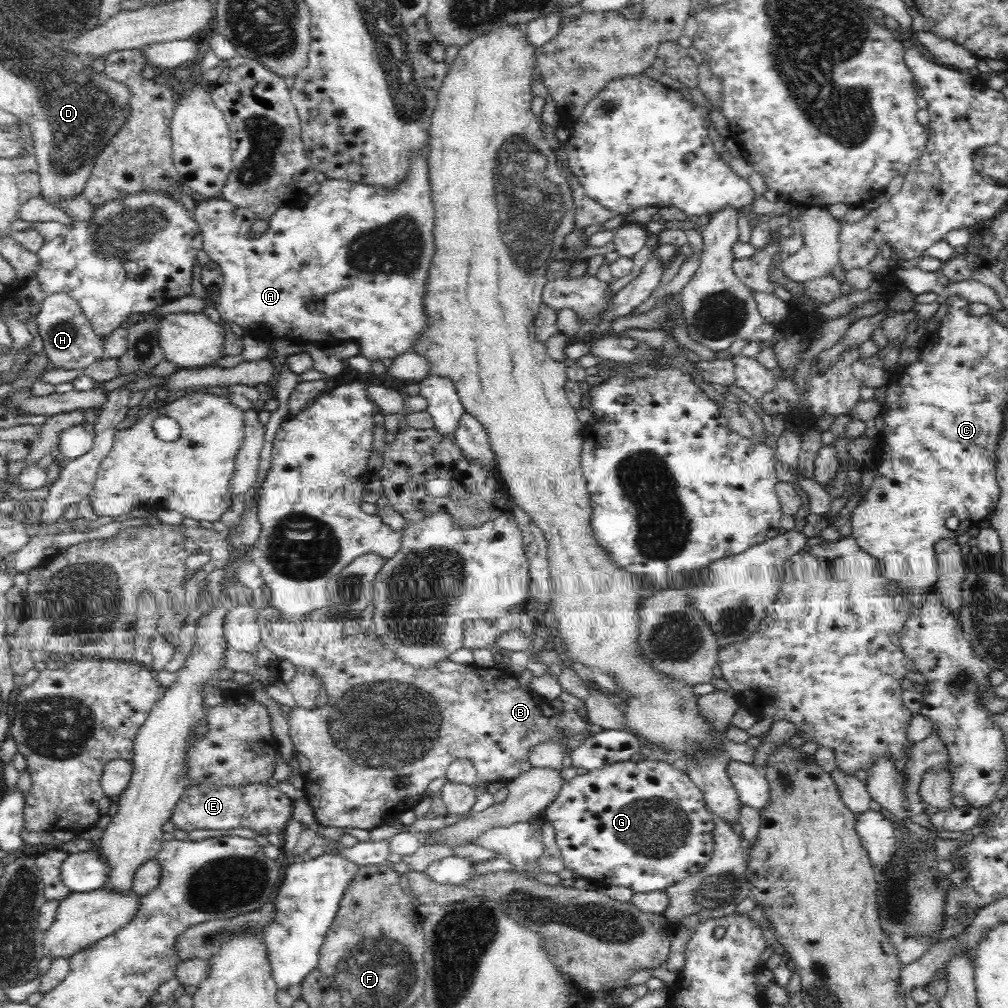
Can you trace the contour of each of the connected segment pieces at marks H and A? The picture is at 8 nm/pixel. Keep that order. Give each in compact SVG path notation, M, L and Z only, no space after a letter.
M54 293L41 302L37 314L38 334L42 351L54 369L77 370L80 373L90 364L104 359L105 337L98 336L79 304L66 293Z
M416 152L411 158L411 168L408 169L407 177L398 184L394 191L384 191L377 186L366 186L365 184L351 184L340 179L326 179L321 182L320 190L317 191L309 202L300 209L294 207L281 207L276 214L269 216L268 229L259 238L251 238L249 230L254 224L257 216L248 208L238 208L222 198L198 201L193 214L196 222L202 229L203 249L208 253L212 262L218 263L224 272L224 285L221 286L217 301L212 305L219 312L222 319L238 324L246 334L258 334L264 336L269 334L270 338L312 338L314 340L331 340L335 343L353 341L368 360L393 360L397 356L410 351L422 332L426 332L426 309L424 309L422 298L426 296L426 281L429 280L431 260L434 258L436 245L434 244L435 209L431 200L431 188L428 180L428 153Z

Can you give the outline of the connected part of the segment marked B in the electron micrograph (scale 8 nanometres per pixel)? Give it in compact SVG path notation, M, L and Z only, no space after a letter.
M250 556L242 558L236 562L236 576L239 583L251 590L250 605L258 612L257 624L261 635L261 643L264 647L270 649L270 652L274 653L278 658L288 659L294 666L299 669L313 671L321 679L322 685L329 701L326 706L322 708L304 709L300 708L298 704L291 708L291 711L285 714L288 722L288 734L294 744L294 751L302 752L310 760L310 768L306 774L302 774L304 777L304 787L301 791L301 796L306 798L313 808L314 817L316 822L324 827L334 826L341 828L362 828L371 830L385 824L391 818L399 817L400 814L413 810L414 807L427 796L426 788L432 780L436 778L442 778L448 770L448 767L452 762L456 760L466 760L472 763L477 772L477 779L479 783L486 784L487 786L498 786L506 784L509 780L515 778L515 776L521 775L522 772L529 771L530 765L526 761L526 756L530 752L530 748L534 748L536 744L544 742L544 740L550 740L550 738L556 738L556 736L564 736L564 738L570 738L572 734L576 732L582 732L588 728L588 722L582 722L574 711L568 710L564 714L552 710L544 699L533 691L522 692L518 686L516 686L516 678L512 678L512 674L508 674L508 671L494 670L494 667L488 667L488 670L484 670L483 667L477 667L476 665L460 665L458 663L451 662L450 660L442 660L441 663L434 663L432 667L412 667L410 663L403 663L403 660L399 659L399 656L395 655L395 652L387 650L383 640L379 639L379 635L375 630L366 632L362 628L361 622L355 622L350 624L349 622L340 622L340 620L333 620L331 618L331 610L329 607L325 607L315 612L312 612L306 621L289 624L285 621L281 621L281 615L270 606L270 593L269 588L264 584L262 580L259 568L254 566Z

